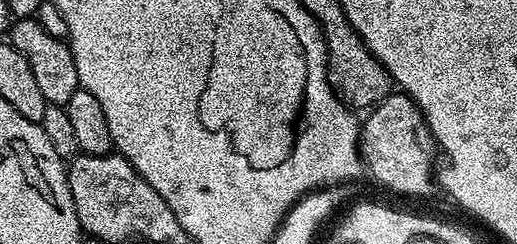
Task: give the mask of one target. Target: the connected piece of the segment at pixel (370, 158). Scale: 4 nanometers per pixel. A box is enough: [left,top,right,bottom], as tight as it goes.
[359,90,437,196]

